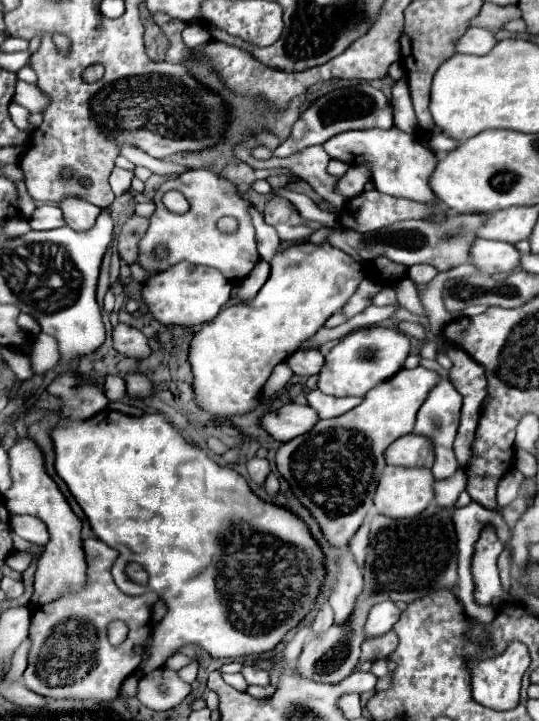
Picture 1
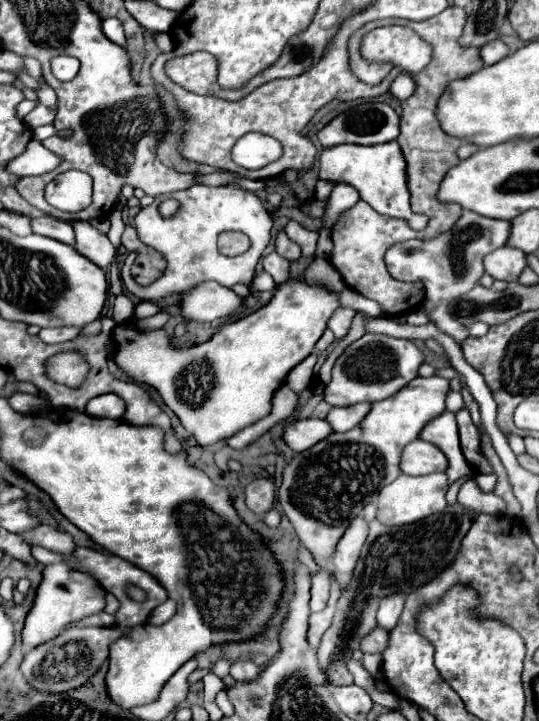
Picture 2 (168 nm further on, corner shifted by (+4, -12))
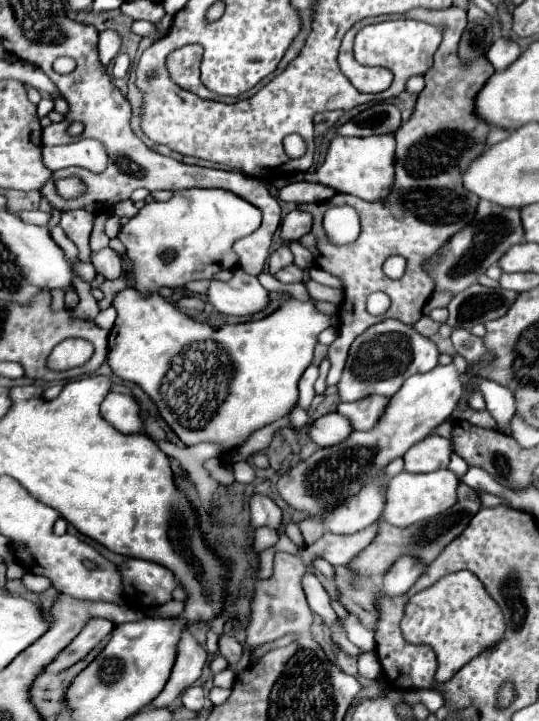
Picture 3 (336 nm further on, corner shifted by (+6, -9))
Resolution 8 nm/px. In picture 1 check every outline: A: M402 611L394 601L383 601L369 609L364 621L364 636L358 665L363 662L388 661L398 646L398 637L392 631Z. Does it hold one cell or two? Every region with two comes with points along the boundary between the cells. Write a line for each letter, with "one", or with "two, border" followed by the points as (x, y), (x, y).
A: two, border (391, 631), (389, 630), (385, 634), (365, 639)

